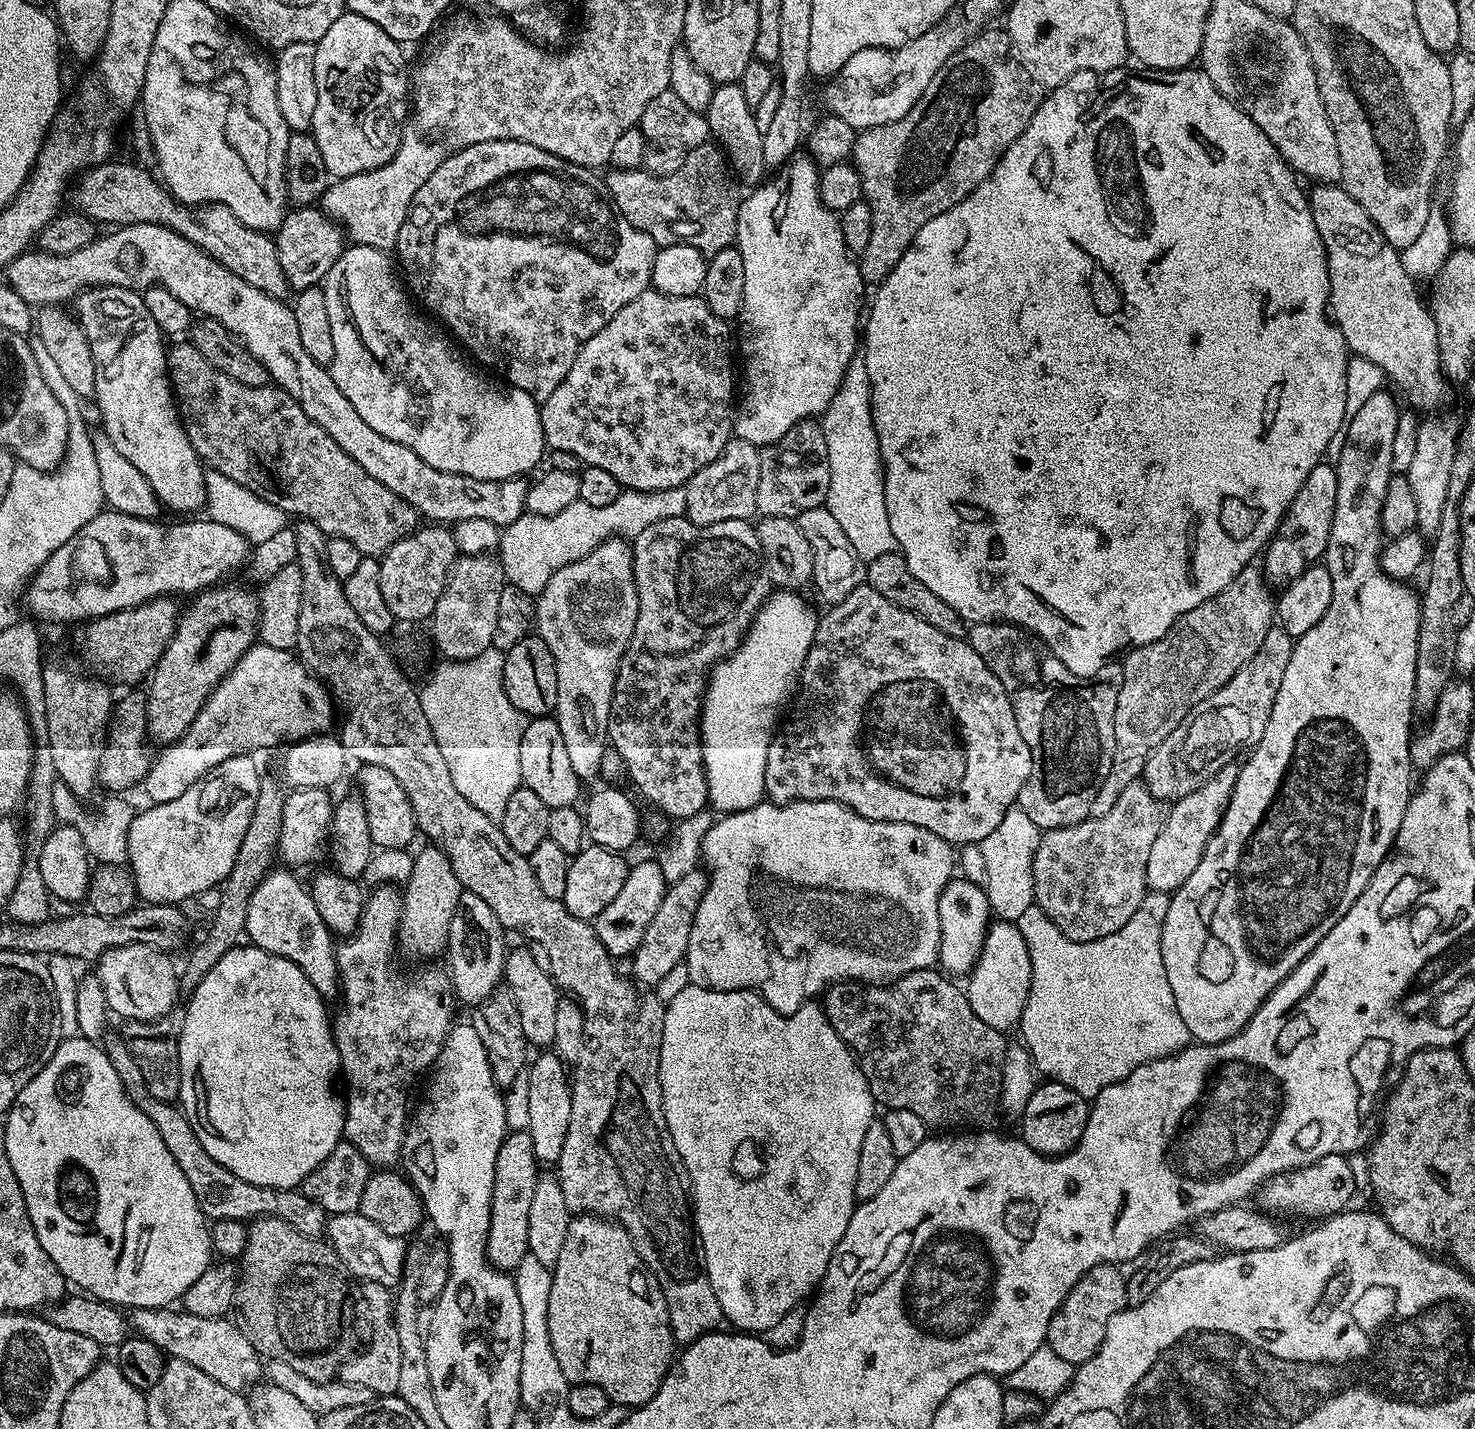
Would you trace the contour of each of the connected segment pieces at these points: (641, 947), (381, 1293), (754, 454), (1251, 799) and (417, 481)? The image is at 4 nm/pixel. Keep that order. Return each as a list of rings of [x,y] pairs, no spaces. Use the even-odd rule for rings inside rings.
[[[693,870],[682,874],[682,878],[671,881],[668,891],[662,898],[662,906],[654,913],[650,926],[646,926],[646,934],[642,934],[642,942],[638,942],[635,952],[630,957],[632,972],[630,976],[637,985],[655,986],[674,970],[674,966],[685,963],[690,942],[690,930],[694,926],[694,914],[702,902],[708,889],[708,876]]]
[[[369,1280],[363,1281],[362,1288],[368,1316],[376,1325],[373,1326],[372,1337],[368,1340],[368,1349],[349,1356],[347,1362],[340,1367],[338,1378],[347,1384],[362,1386],[380,1398],[394,1396],[398,1390],[402,1363],[402,1350],[398,1346],[398,1330],[394,1323],[394,1292],[391,1288]]]
[[[735,438],[729,440],[710,466],[702,466],[698,474],[689,478],[684,488],[688,520],[698,526],[714,526],[714,522],[731,520],[751,521],[757,515],[760,453],[761,449],[755,444]]]
[[[1381,390],[1371,394],[1359,411],[1346,420],[1349,429],[1345,445],[1342,446],[1341,457],[1334,463],[1338,478],[1338,502],[1334,502],[1334,522],[1330,526],[1330,538],[1322,557],[1322,563],[1330,570],[1334,582],[1330,606],[1326,614],[1322,614],[1322,622],[1318,622],[1318,626],[1295,637],[1286,674],[1282,674],[1282,686],[1278,686],[1278,698],[1274,698],[1274,710],[1270,710],[1270,722],[1266,722],[1262,738],[1251,749],[1247,757],[1249,760],[1239,765],[1240,773],[1228,799],[1228,808],[1215,834],[1208,840],[1202,862],[1198,862],[1198,866],[1194,866],[1194,874],[1190,874],[1190,878],[1186,878],[1186,882],[1171,893],[1169,910],[1160,931],[1162,966],[1166,966],[1166,978],[1170,982],[1170,990],[1174,990],[1174,1002],[1178,1006],[1178,1014],[1182,1014],[1182,1022],[1186,1022],[1189,1037],[1202,1044],[1220,1044],[1241,1032],[1252,1021],[1264,999],[1316,949],[1318,942],[1322,942],[1330,930],[1334,930],[1350,906],[1358,902],[1358,894],[1366,890],[1370,878],[1391,852],[1406,814],[1408,800],[1414,791],[1410,741],[1414,735],[1411,724],[1414,717],[1414,662],[1418,662],[1420,596],[1412,593],[1407,583],[1392,580],[1380,568],[1380,515],[1387,483],[1393,476],[1390,453],[1394,450],[1394,430],[1398,430],[1401,411],[1401,405],[1396,405],[1395,398],[1387,390]]]
[[[125,224],[109,232],[112,232],[109,234],[109,236],[101,235],[99,238],[93,240],[92,243],[87,244],[86,246],[82,246],[82,250],[74,250],[74,254],[66,254],[65,256],[54,256],[49,252],[41,252],[39,250],[26,251],[18,258],[14,258],[14,262],[10,262],[7,266],[5,266],[5,268],[2,269],[3,279],[14,291],[19,294],[21,298],[25,300],[26,303],[33,306],[54,306],[57,305],[59,302],[64,302],[60,300],[69,299],[68,301],[71,301],[75,294],[79,294],[85,291],[85,289],[89,288],[130,288],[133,290],[143,290],[145,288],[155,286],[157,288],[165,288],[166,290],[170,290],[170,294],[174,294],[174,298],[178,298],[181,302],[186,302],[186,306],[188,307],[188,309],[190,309],[191,312],[193,312],[193,314],[199,314],[201,317],[207,318],[209,320],[216,320],[224,327],[225,330],[227,330],[227,332],[232,333],[233,337],[235,337],[235,339],[239,340],[240,343],[243,344],[245,350],[247,350],[247,352],[250,353],[251,356],[256,361],[258,361],[259,364],[261,364],[262,366],[266,366],[269,381],[271,381],[271,383],[275,385],[275,387],[283,388],[286,394],[290,394],[290,398],[294,398],[294,402],[298,402],[298,406],[302,406],[302,414],[306,414],[306,418],[310,418],[310,422],[318,422],[318,426],[322,426],[322,430],[326,430],[326,434],[330,434],[330,438],[334,438],[334,442],[338,442],[338,446],[342,446],[342,450],[346,450],[346,454],[350,454],[350,458],[354,458],[354,462],[358,462],[358,466],[362,466],[362,470],[366,470],[366,474],[370,474],[370,478],[378,478],[378,482],[382,482],[382,486],[386,486],[386,490],[394,490],[394,494],[398,494],[398,498],[402,498],[406,501],[407,504],[409,504],[410,506],[414,506],[416,508],[417,513],[419,513],[419,515],[423,517],[423,519],[424,516],[426,519],[428,519],[425,521],[443,522],[445,525],[452,526],[455,525],[456,521],[465,520],[466,518],[486,518],[486,522],[494,522],[495,524],[503,526],[505,524],[513,524],[516,519],[518,519],[520,516],[525,515],[526,509],[524,507],[524,503],[526,502],[526,498],[528,497],[528,484],[525,483],[523,479],[517,478],[515,480],[479,480],[478,478],[470,478],[469,476],[463,476],[462,474],[450,474],[449,472],[443,472],[442,470],[434,470],[434,466],[430,466],[430,462],[422,462],[422,458],[418,458],[418,454],[414,454],[414,450],[410,450],[406,446],[402,446],[402,442],[390,442],[390,438],[382,438],[382,434],[378,434],[378,430],[374,430],[373,428],[371,428],[370,425],[368,425],[368,423],[365,422],[363,418],[361,418],[361,416],[359,416],[358,410],[354,410],[354,406],[350,406],[350,401],[346,398],[346,394],[342,394],[342,390],[338,390],[338,382],[334,382],[334,378],[332,377],[331,371],[329,371],[329,369],[325,367],[325,365],[319,364],[318,362],[314,362],[314,358],[310,358],[310,354],[306,354],[306,350],[304,347],[302,347],[302,341],[300,339],[300,335],[298,334],[298,322],[294,322],[294,314],[292,313],[291,307],[289,307],[289,305],[285,303],[284,300],[275,300],[270,294],[266,294],[262,290],[258,290],[254,286],[250,286],[246,282],[242,282],[242,278],[238,278],[234,274],[230,274],[230,270],[226,270],[216,260],[213,260],[212,257],[206,255],[206,253],[204,253],[204,251],[201,250],[199,246],[197,246],[197,244],[190,243],[190,241],[187,240],[185,236],[179,236],[177,232],[175,232],[174,230],[170,230],[169,228],[163,228],[161,224]]]

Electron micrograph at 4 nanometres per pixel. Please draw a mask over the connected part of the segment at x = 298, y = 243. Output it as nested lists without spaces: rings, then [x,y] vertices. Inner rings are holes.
[[[296,206],[285,211],[284,221],[276,229],[274,239],[278,263],[292,290],[317,287],[346,247],[346,237],[340,225],[316,206]]]

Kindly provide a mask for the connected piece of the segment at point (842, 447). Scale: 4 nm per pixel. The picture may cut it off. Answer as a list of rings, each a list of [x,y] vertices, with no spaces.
[[[863,355],[852,357],[830,406],[822,413],[822,427],[830,466],[830,490],[826,501],[830,514],[834,514],[838,526],[842,526],[854,550],[858,550],[861,561],[897,551],[894,530],[890,528],[890,518],[886,514],[884,463],[880,457],[878,434],[874,430],[872,387]]]

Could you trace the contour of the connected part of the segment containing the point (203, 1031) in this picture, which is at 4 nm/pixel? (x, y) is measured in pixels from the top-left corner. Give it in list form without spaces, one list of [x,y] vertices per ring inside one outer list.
[[[237,946],[224,954],[206,978],[198,984],[187,999],[188,1009],[184,1012],[184,1025],[178,1028],[180,1042],[180,1098],[179,1107],[190,1122],[202,1150],[214,1158],[230,1174],[242,1178],[259,1188],[286,1188],[296,1190],[303,1185],[304,1179],[323,1162],[341,1143],[344,1135],[344,1106],[338,1095],[338,1073],[340,1072],[340,1055],[336,1049],[336,1039],[332,1037],[332,1020],[330,1008],[324,997],[314,990],[314,982],[286,958],[278,958],[266,950],[255,946]]]

